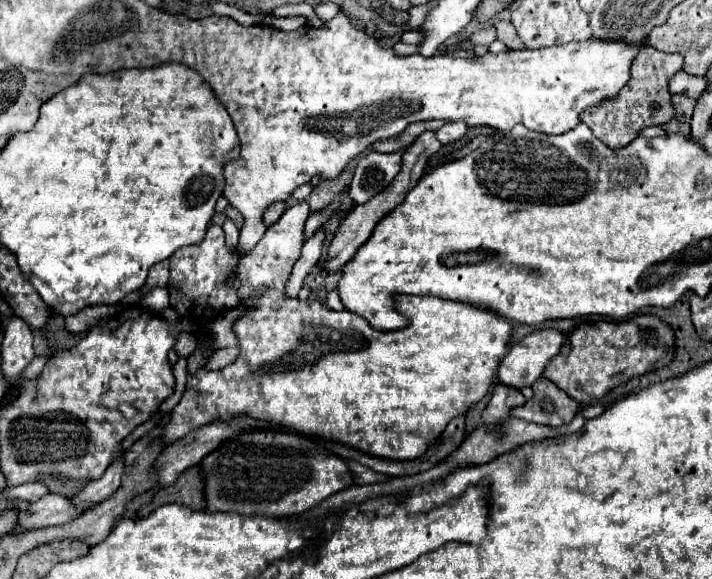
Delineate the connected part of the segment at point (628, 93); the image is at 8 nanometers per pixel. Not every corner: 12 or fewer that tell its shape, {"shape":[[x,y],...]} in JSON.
{"shape":[[644,45],[616,99],[580,121],[612,149],[676,117],[680,53]]}

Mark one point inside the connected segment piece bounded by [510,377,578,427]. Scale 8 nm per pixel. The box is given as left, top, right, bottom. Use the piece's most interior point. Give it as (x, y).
(550, 406)

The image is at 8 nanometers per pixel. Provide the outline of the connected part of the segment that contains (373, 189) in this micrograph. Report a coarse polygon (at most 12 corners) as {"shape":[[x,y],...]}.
{"shape":[[368,151],[350,185],[354,205],[370,201],[398,175],[402,151]]}

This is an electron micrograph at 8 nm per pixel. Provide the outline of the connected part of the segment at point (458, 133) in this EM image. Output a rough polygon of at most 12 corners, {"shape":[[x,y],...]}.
{"shape":[[450,121],[438,129],[438,139],[444,145],[466,137],[464,121]]}

